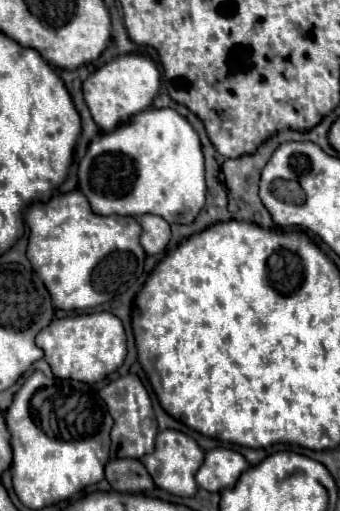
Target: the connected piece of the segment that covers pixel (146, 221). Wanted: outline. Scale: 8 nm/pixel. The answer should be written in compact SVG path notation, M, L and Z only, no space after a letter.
M144 214L138 220L142 226L140 244L146 254L162 252L170 240L170 224L164 218L158 218L156 214Z

